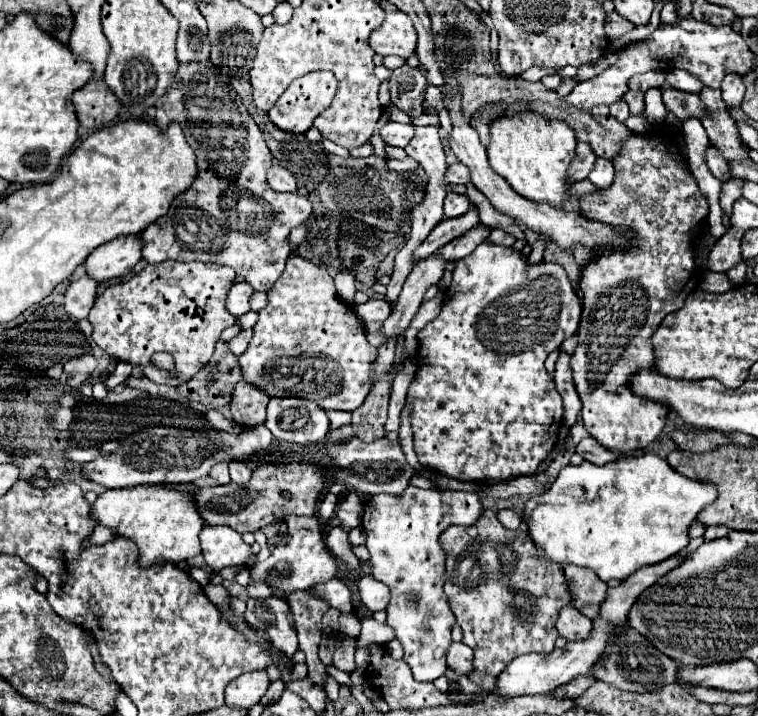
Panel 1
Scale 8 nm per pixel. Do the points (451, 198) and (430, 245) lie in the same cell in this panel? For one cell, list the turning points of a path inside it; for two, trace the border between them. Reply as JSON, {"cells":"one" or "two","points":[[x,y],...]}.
{"cells":"two","points":[[445,218],[453,219],[454,217],[461,217],[462,215],[465,215],[473,206]]}

